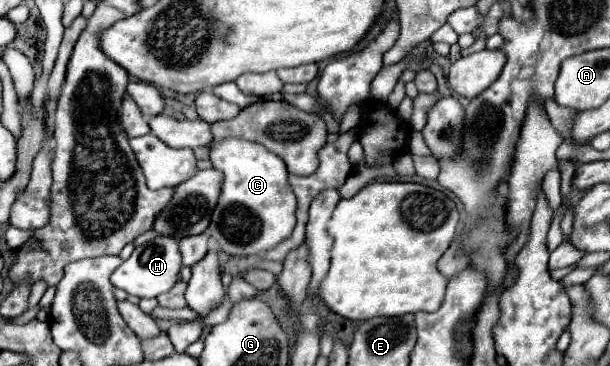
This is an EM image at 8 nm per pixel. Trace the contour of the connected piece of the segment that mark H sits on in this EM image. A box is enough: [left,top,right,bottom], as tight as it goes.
[112,235,182,297]

